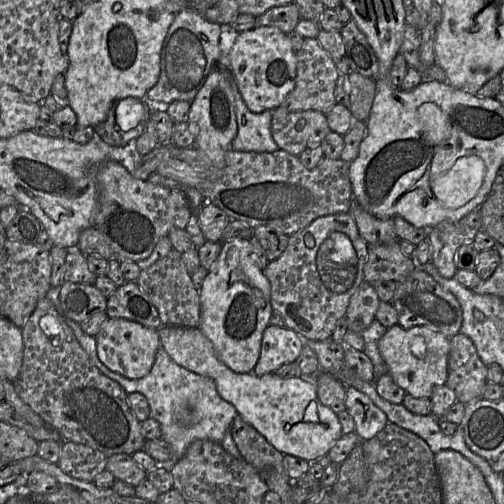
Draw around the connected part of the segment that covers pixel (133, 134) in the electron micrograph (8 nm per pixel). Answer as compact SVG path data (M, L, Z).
M145 99L145 103L144 100L140 100L140 102L146 108L144 108L143 119L135 127L128 131L123 131L115 122L113 110L110 110L106 120L93 127L94 133L111 146L121 147L128 143L133 144L134 140L142 134L146 122L150 119L150 102L152 101Z

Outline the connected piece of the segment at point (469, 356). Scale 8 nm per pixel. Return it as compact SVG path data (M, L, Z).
M458 333L449 340L448 376L445 386L455 392L458 402L468 404L481 398L488 367L480 359L469 337Z

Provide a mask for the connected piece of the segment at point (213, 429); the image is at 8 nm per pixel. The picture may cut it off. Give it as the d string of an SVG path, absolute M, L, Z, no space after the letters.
M52 286L48 291L46 297L50 299L50 301L54 304L56 310L61 314L65 322L72 329L78 343L80 344L82 349L87 353L93 364L105 376L118 382L124 388L127 394L138 392L146 397L150 407L150 417L157 420L161 429L161 438L164 439L166 442L168 442L172 448L172 458L168 462L158 463L158 464L165 467L169 467L170 470L171 466L184 455L186 449L195 440L206 439L206 440L211 440L213 442L221 443L221 441L224 438L225 432L228 429L230 429L233 419L238 415L238 413L235 407L231 403L225 401L218 394L216 384L211 378L201 376L197 373L189 371L186 368L178 365L161 347L156 353L155 361L151 371L143 378L129 379L116 372L111 371L98 358L95 338L93 336L84 333L79 323L73 321L72 319L70 319L65 315L59 299L59 292L60 292L59 287Z

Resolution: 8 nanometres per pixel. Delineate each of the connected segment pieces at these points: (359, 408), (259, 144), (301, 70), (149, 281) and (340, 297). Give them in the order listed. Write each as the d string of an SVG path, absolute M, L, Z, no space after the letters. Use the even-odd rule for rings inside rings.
M346 387L345 404L355 422L354 433L362 441L371 439L389 423L386 414L366 394L353 387Z
M233 75L231 84L237 120L237 133L231 143L231 149L241 152L274 152L279 150L271 135L272 111L251 112L243 101Z
M305 38L304 44L295 53L297 73L293 90L280 105L288 111L314 110L328 113L336 104L335 87L340 72L329 53L321 46L317 38Z
M172 249L165 257L141 270L137 285L156 307L163 325L199 328L201 303L199 290L195 288L191 274L181 261L181 253Z
M350 212L326 215L315 219L306 228L289 236L288 244L281 256L270 261L262 270L265 277L270 283L270 301L274 312L277 312L284 320L285 327L295 331L301 338L314 341L322 341L330 339L337 323L345 317L347 307L351 296L356 292L359 286L364 282L363 269L368 256L368 245L361 238L358 232L356 222Z

